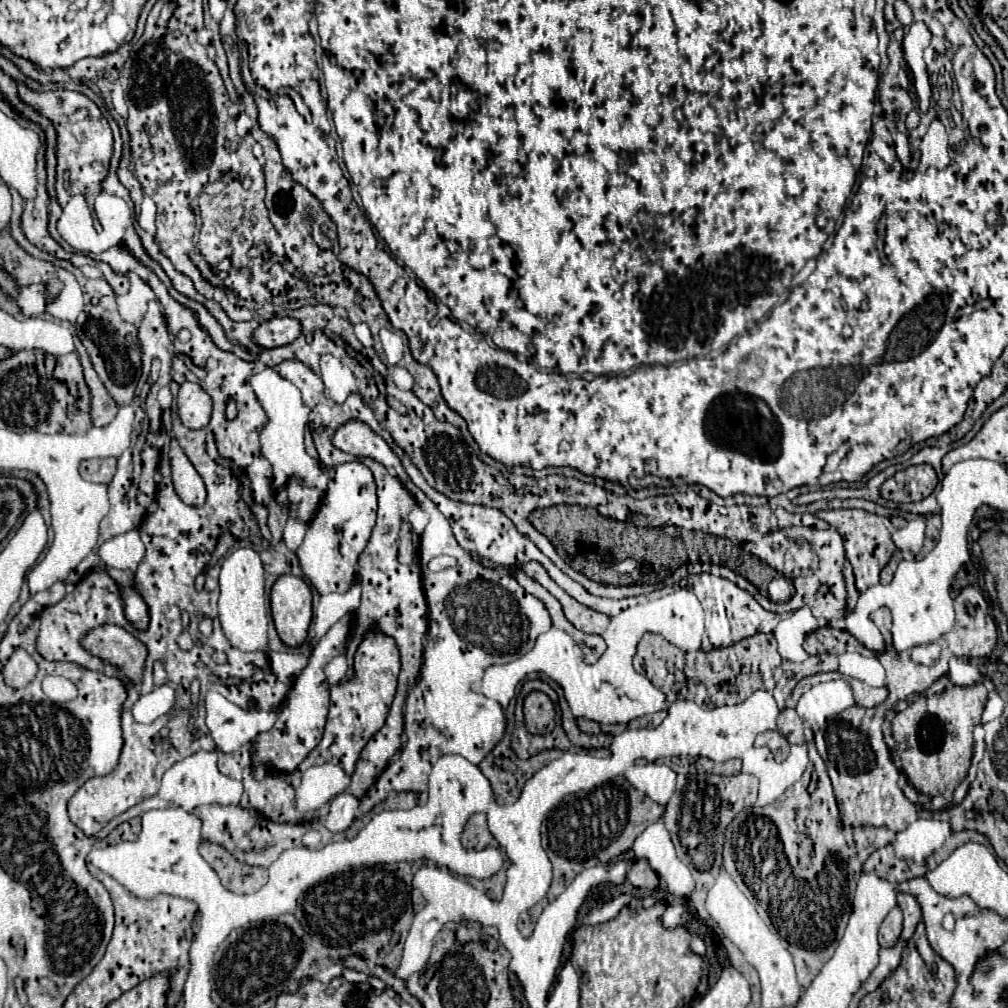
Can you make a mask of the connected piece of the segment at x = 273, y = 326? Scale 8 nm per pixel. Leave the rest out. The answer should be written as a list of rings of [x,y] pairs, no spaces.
[[[272,318],[254,332],[254,340],[262,348],[286,346],[294,342],[296,336],[300,336],[300,322],[296,318]]]

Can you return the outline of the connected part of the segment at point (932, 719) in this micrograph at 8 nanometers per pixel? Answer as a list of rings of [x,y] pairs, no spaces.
[[[984,684],[976,686],[952,686],[928,700],[914,700],[904,712],[898,712],[892,720],[892,736],[896,740],[896,754],[902,760],[902,770],[910,784],[930,798],[944,796],[952,804],[952,792],[966,778],[974,738],[972,730],[980,724],[980,716],[986,704],[988,690]]]

